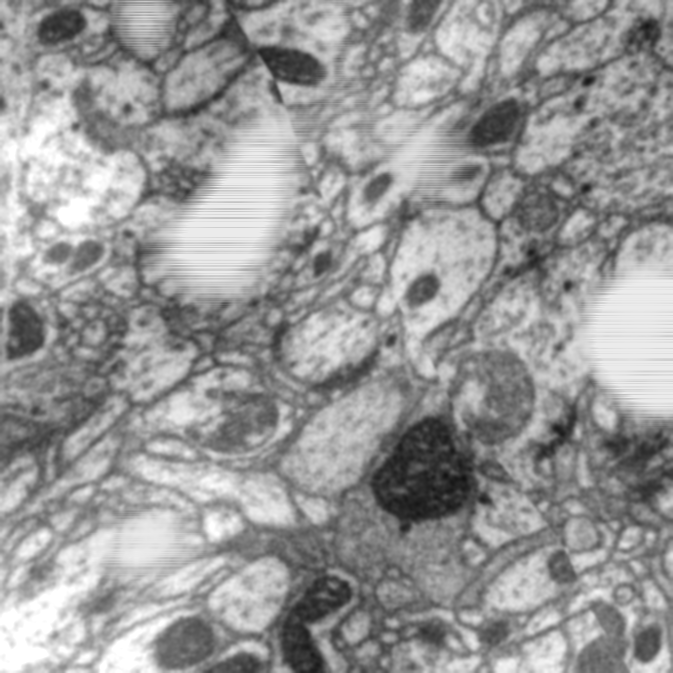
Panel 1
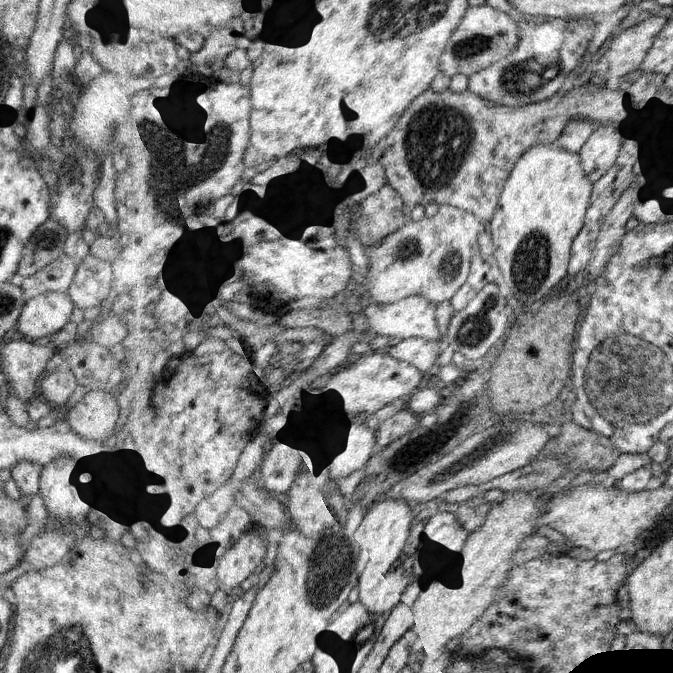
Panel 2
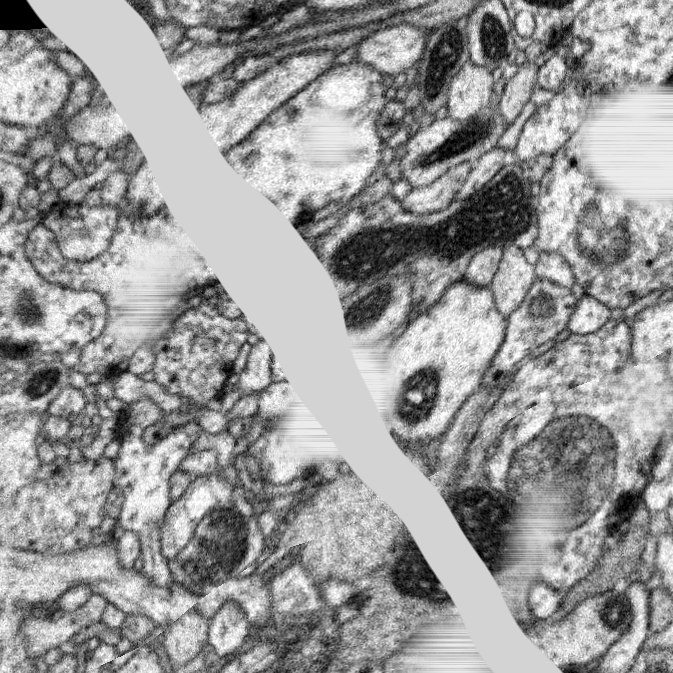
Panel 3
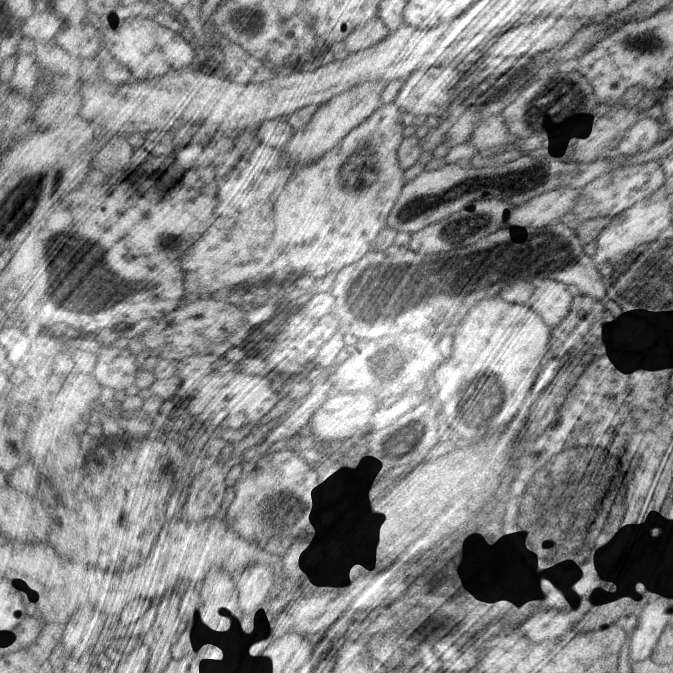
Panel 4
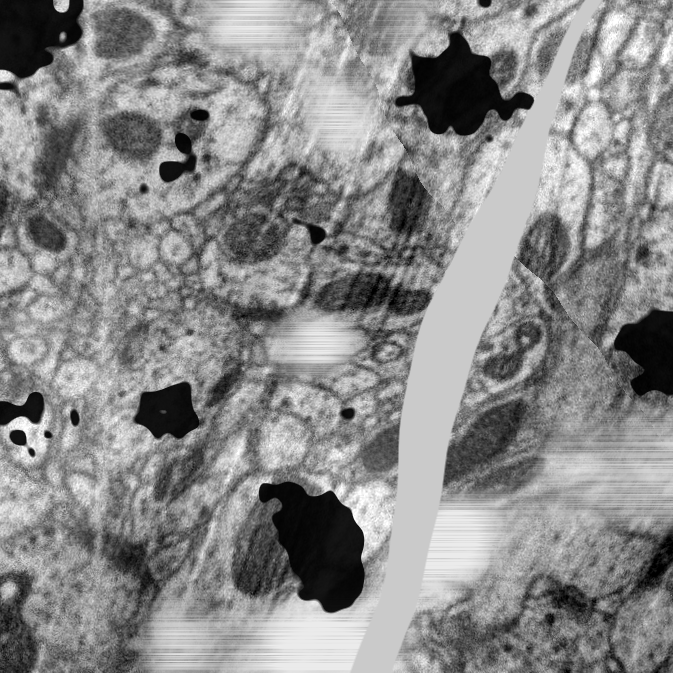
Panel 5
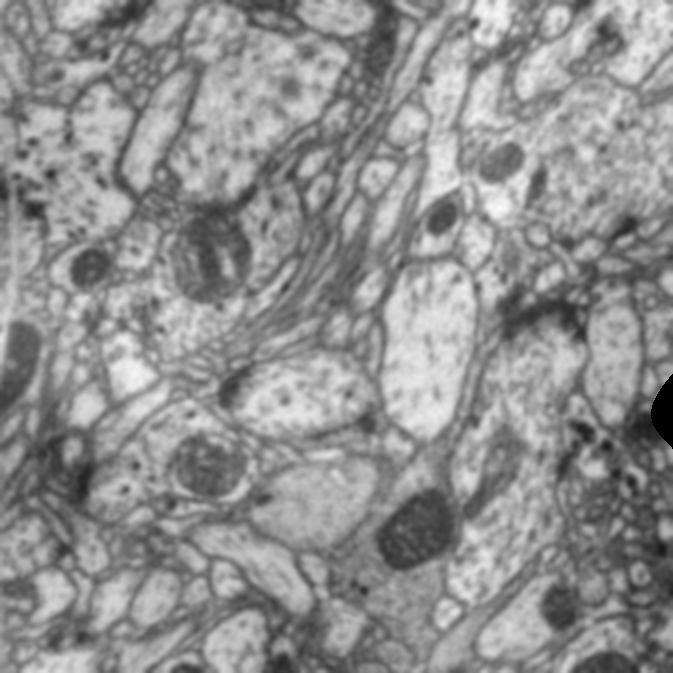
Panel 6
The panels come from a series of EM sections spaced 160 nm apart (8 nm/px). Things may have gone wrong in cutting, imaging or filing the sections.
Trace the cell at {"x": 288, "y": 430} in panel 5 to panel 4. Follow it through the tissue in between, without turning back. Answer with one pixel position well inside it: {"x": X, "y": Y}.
{"x": 219, "y": 601}

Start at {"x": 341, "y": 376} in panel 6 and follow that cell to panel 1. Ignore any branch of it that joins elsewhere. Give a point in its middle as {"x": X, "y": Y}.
{"x": 328, "y": 345}

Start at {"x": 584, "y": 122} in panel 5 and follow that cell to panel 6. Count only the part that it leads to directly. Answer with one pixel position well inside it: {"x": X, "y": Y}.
{"x": 478, "y": 240}

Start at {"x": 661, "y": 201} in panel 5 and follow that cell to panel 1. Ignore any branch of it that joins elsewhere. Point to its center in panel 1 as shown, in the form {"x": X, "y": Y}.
{"x": 581, "y": 224}

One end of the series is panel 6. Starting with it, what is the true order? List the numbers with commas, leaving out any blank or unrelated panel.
6, 1, 3, 4, 2, 5

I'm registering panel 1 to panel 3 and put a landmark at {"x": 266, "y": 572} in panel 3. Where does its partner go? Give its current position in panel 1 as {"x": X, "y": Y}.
{"x": 266, "y": 455}

